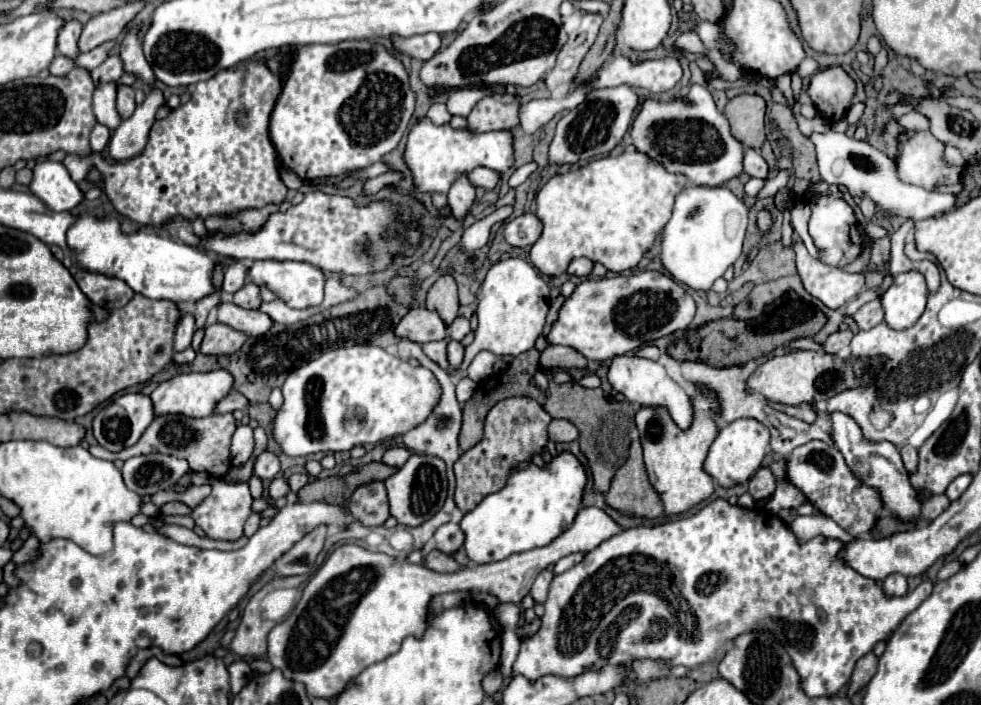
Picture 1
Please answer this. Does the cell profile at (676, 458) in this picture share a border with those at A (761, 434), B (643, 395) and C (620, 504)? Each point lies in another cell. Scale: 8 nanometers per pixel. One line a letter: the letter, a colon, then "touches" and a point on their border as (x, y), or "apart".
A: touches (705, 458)
B: touches (671, 418)
C: touches (648, 481)

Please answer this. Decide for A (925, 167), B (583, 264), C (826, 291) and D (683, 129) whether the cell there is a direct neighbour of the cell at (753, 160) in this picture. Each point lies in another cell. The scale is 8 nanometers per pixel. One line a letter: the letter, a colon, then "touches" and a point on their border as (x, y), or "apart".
A: apart
B: apart
C: apart
D: touches (741, 161)

